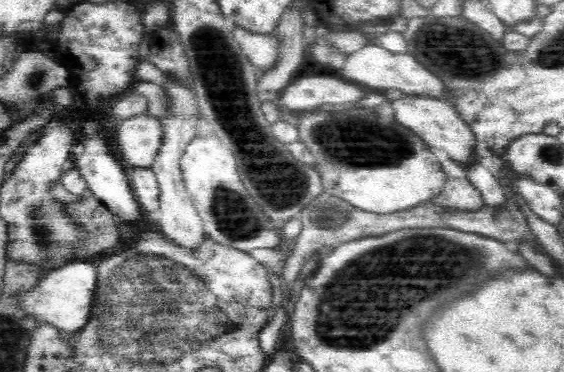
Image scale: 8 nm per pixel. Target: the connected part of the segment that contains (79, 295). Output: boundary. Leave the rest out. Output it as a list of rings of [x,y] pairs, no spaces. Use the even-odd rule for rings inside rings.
[[[68,262],[68,266],[60,266],[60,270],[52,270],[40,276],[31,289],[24,289],[19,294],[19,306],[37,321],[47,322],[69,333],[77,333],[91,320],[95,288],[99,285],[98,270],[92,262]]]

